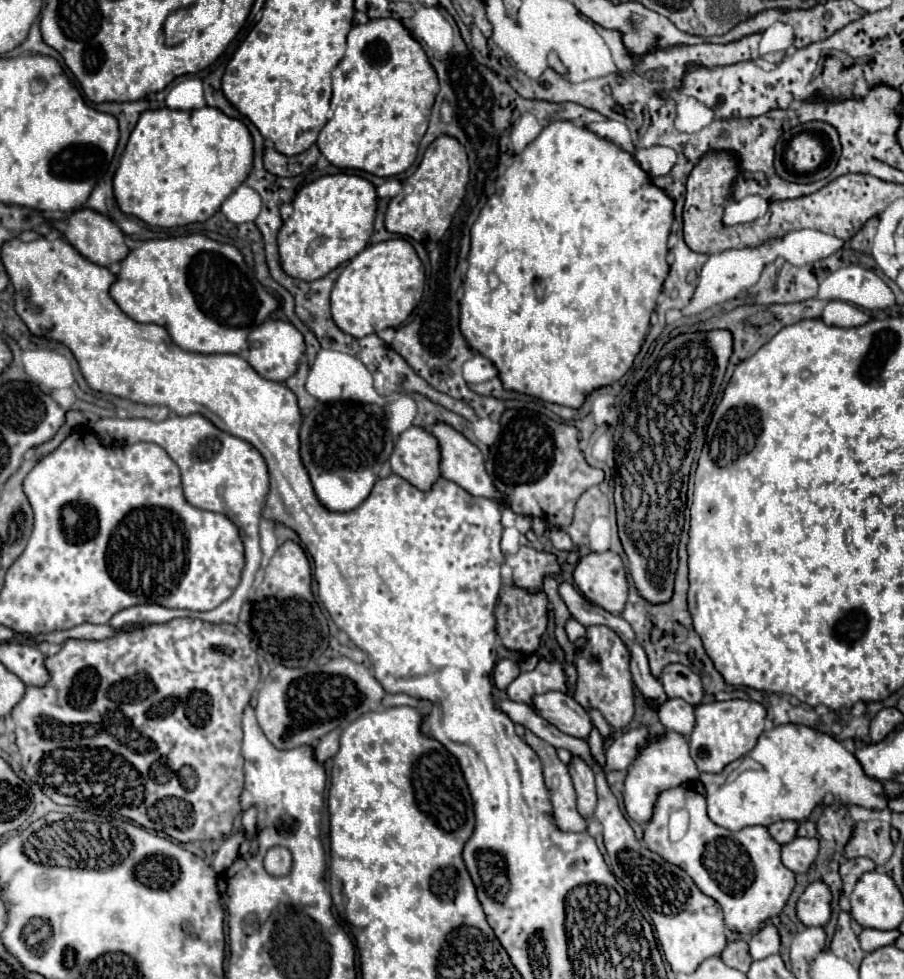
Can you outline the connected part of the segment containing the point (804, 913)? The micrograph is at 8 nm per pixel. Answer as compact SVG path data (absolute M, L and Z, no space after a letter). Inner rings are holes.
M812 882L796 904L796 916L806 926L824 926L830 918L830 890L822 882Z

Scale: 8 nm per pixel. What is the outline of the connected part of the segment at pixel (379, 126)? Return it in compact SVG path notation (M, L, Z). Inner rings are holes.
M380 18L368 20L366 24L356 24L348 34L346 54L332 72L330 108L334 116L322 128L316 144L326 160L336 168L364 170L382 178L402 174L416 160L438 90L438 78L432 64L428 62L426 52L402 26L402 22L394 18Z

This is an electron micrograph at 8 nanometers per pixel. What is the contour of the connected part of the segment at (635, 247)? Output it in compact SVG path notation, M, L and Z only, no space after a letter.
M550 122L540 136L530 142L522 154L514 156L512 166L496 180L496 192L488 198L478 220L472 226L472 244L468 256L468 272L464 280L464 298L460 302L460 332L468 346L488 358L498 368L498 378L506 390L528 394L544 402L554 402L568 408L580 408L586 396L612 382L618 382L632 366L636 354L642 348L648 334L650 314L656 306L656 298L662 290L662 282L668 276L668 234L674 220L674 202L660 188L656 188L648 174L642 172L638 162L618 148L616 144L596 136L586 128L578 128L572 122Z

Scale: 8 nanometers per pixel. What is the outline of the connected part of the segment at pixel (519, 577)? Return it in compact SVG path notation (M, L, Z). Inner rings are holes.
M522 546L516 556L506 558L506 564L512 568L514 584L518 584L530 592L542 590L542 578L546 574L560 572L560 566L556 564L554 554L538 552L528 546Z

